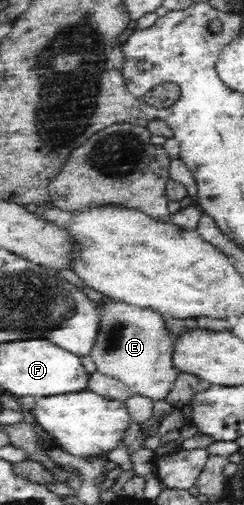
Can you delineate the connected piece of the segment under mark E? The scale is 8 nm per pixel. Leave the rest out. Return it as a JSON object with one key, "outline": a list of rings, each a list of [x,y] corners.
{"outline":[[[117,299],[99,300],[96,308],[99,330],[88,356],[95,362],[97,370],[120,380],[132,391],[153,401],[164,400],[179,369],[173,363],[176,337],[167,330],[163,313],[150,308],[139,308]]]}

